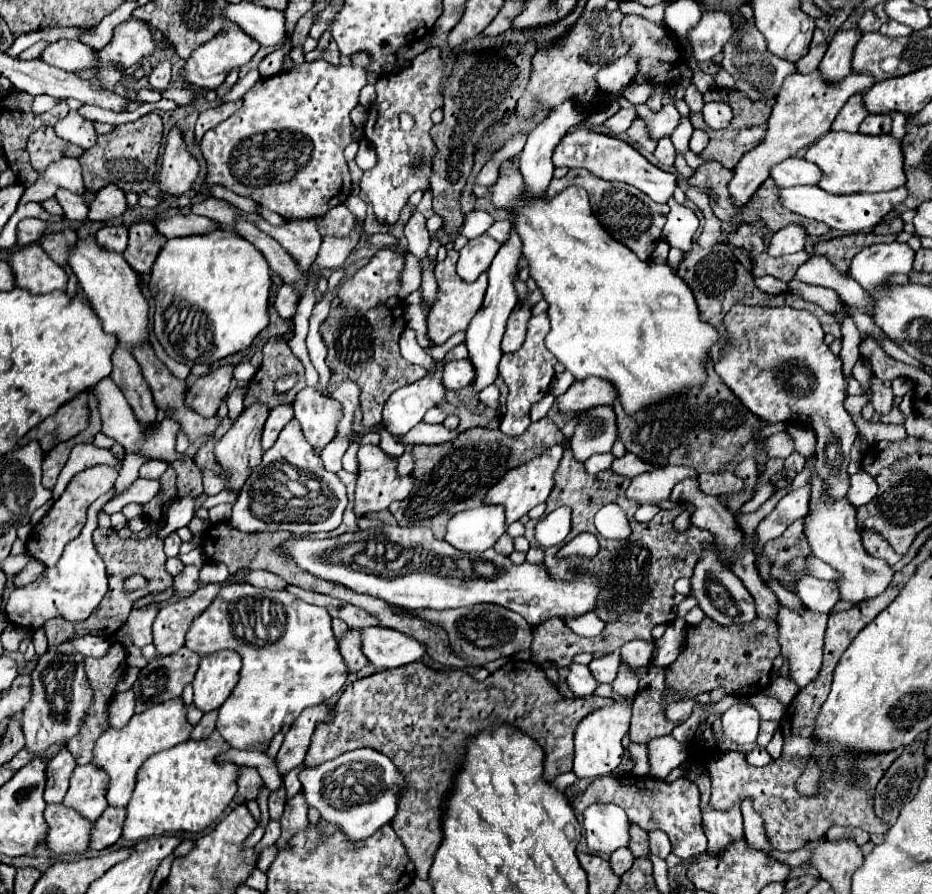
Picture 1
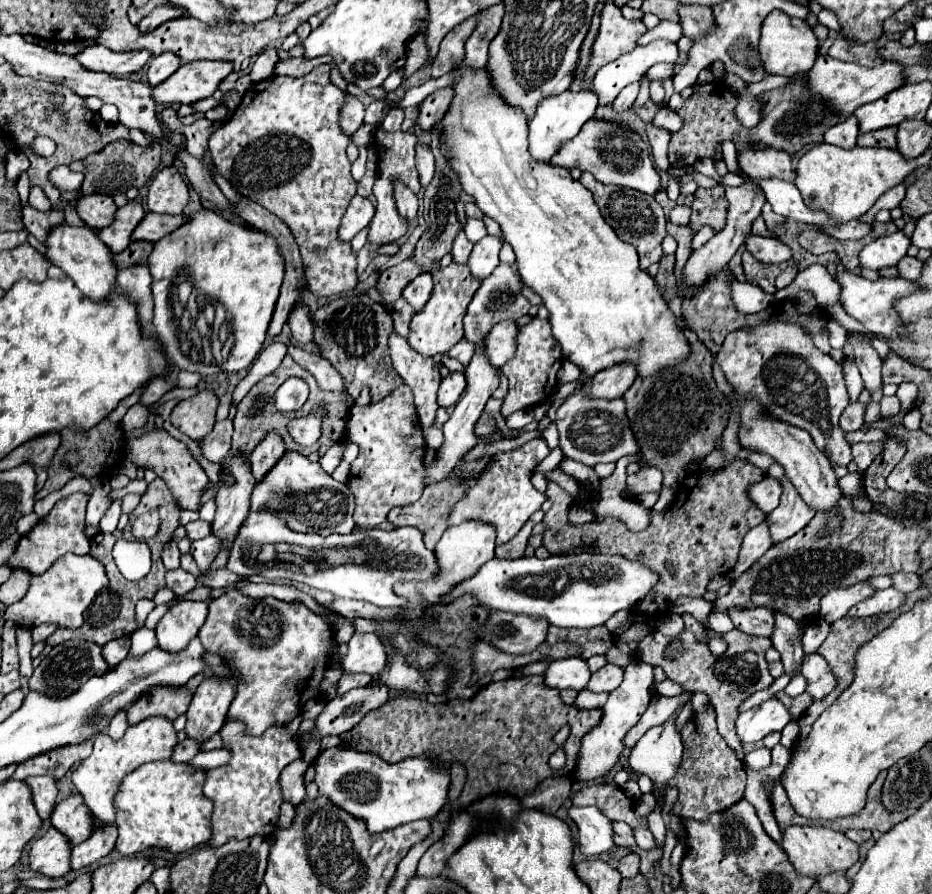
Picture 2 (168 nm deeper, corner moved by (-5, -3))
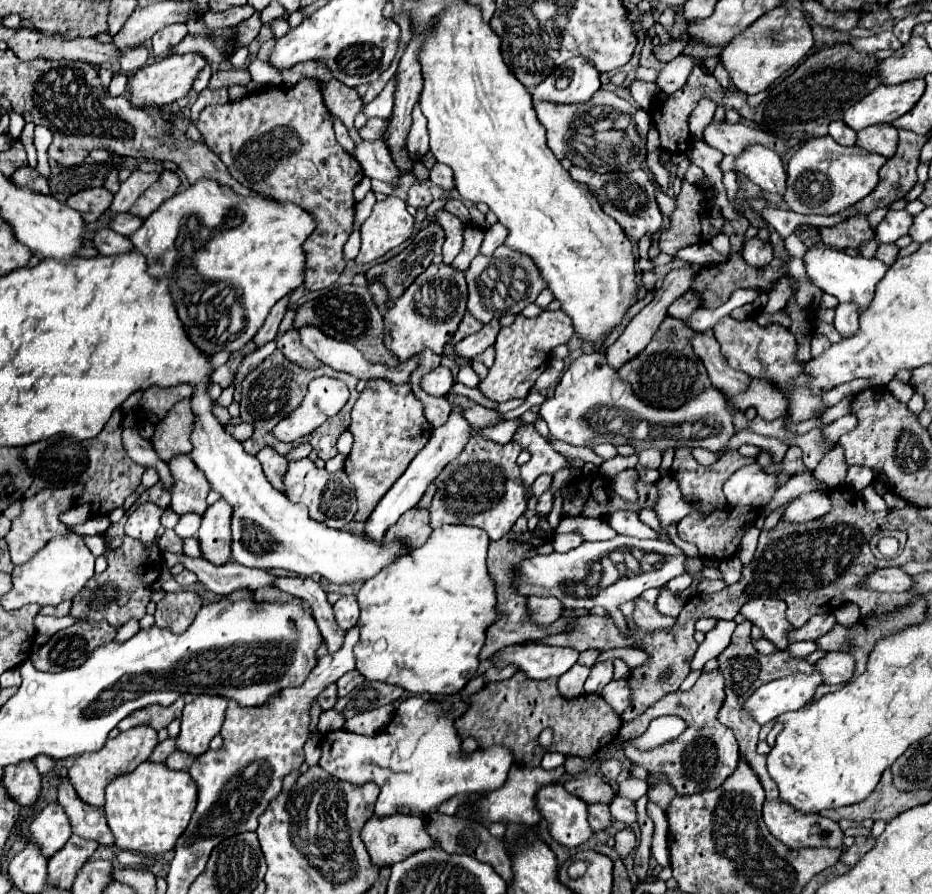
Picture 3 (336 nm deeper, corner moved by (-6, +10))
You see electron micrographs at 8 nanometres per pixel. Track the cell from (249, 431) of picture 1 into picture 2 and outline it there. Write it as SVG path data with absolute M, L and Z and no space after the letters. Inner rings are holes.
M230 457L226 459L226 467L232 471L232 477L236 479L236 483L232 487L220 487L218 495L216 495L216 517L212 521L212 535L220 539L220 547L228 547L232 543L232 539L236 537L236 531L240 529L240 523L248 517L248 511L250 511L250 493L254 489L254 479L252 479L252 473L248 471L248 463L242 461L242 459L236 459L236 457Z

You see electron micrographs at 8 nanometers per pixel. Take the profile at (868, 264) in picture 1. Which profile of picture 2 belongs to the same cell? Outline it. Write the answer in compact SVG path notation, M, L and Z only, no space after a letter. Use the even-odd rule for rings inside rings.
M902 231L880 237L862 249L860 267L868 267L876 271L880 267L894 267L906 255L908 247L910 247L910 239Z

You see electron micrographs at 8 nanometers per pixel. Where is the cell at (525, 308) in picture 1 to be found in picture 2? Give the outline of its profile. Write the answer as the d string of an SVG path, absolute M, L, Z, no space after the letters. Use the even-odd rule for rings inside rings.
M504 321L492 327L492 331L484 337L484 349L488 355L488 361L494 367L502 367L510 357L512 351L516 351L516 323L514 321Z

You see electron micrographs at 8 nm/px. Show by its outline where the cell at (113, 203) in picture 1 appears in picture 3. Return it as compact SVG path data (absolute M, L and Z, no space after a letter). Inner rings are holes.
M87 188L73 194L67 200L67 206L73 206L75 210L79 210L83 220L91 224L111 206L111 202L113 202L113 194L107 188Z

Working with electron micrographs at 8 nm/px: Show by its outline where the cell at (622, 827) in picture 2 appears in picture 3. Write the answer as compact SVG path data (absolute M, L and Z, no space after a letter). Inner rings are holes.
M591 804L589 806L589 824L597 832L609 830L613 826L613 816L611 816L609 806L605 806L605 804Z

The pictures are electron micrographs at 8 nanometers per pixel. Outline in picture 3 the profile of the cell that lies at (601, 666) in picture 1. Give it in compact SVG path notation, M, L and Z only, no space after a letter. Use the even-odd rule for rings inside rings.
M605 660L605 662L597 662L591 668L591 674L585 682L585 692L589 694L601 694L601 690L613 680L613 662Z

